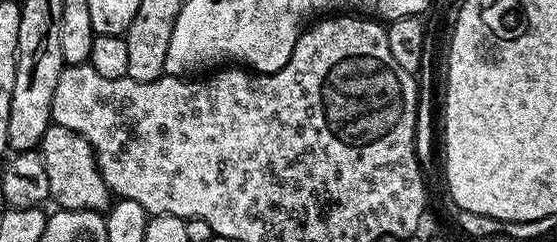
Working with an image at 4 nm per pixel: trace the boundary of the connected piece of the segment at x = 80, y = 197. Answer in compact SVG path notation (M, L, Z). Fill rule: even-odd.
M54 123L44 133L40 154L44 161L44 169L48 169L50 199L58 202L57 206L61 210L84 209L105 212L111 206L112 192L108 189L94 159L92 145L84 137L80 137L80 133Z

